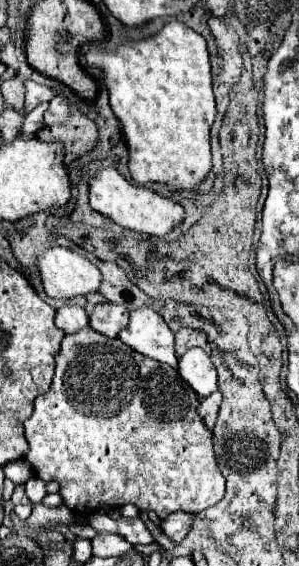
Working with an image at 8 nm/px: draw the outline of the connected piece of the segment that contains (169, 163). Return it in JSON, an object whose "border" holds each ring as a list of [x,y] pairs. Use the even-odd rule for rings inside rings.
{"border":[[[171,21],[167,23],[157,35],[143,39],[143,41],[133,41],[133,43],[125,43],[119,45],[113,51],[89,51],[87,55],[87,63],[89,65],[97,65],[103,69],[105,73],[105,85],[109,89],[109,97],[111,97],[111,109],[117,115],[117,119],[121,121],[121,129],[127,141],[127,149],[129,149],[129,171],[135,183],[145,185],[145,183],[163,183],[169,189],[195,189],[199,187],[207,173],[211,171],[211,147],[209,147],[209,139],[211,139],[211,125],[215,121],[215,95],[211,89],[211,65],[209,65],[209,53],[207,53],[207,43],[203,39],[203,35],[195,33],[193,29],[189,29],[187,25],[179,23],[179,21]]]}

